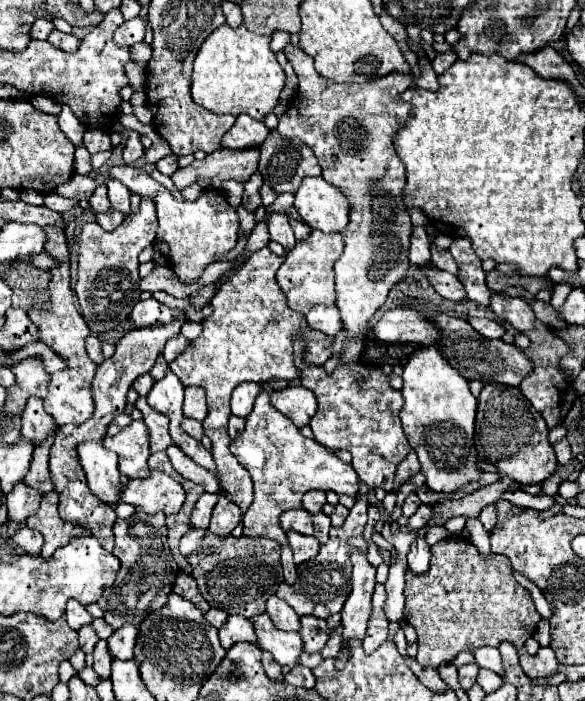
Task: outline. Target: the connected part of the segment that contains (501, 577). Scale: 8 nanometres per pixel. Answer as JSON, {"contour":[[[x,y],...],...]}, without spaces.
{"contour":[[[448,536],[442,542],[432,546],[432,560],[430,570],[424,576],[406,574],[406,608],[404,620],[416,628],[418,634],[418,654],[416,660],[424,666],[438,668],[440,664],[448,664],[454,660],[458,652],[480,648],[480,646],[498,646],[500,642],[508,640],[518,648],[520,666],[530,678],[550,678],[556,674],[560,662],[556,660],[550,646],[540,648],[536,656],[528,656],[522,652],[522,644],[532,637],[542,616],[534,608],[534,600],[530,592],[514,580],[512,564],[504,554],[486,554],[482,556],[478,548],[462,536]]]}

